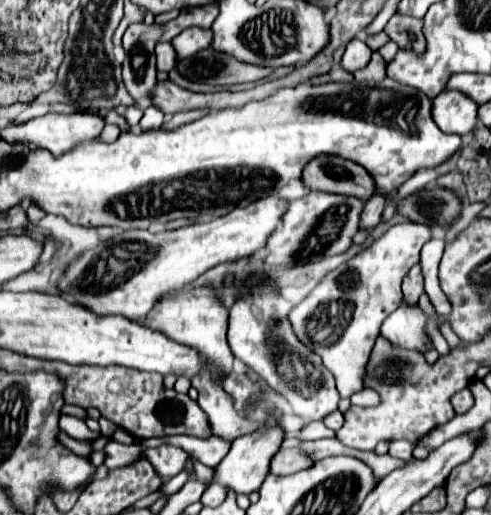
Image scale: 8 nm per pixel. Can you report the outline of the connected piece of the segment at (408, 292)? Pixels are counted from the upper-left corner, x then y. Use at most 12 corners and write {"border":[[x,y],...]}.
{"border":[[415,265],[403,279],[405,301],[413,305],[423,293],[421,267]]}

